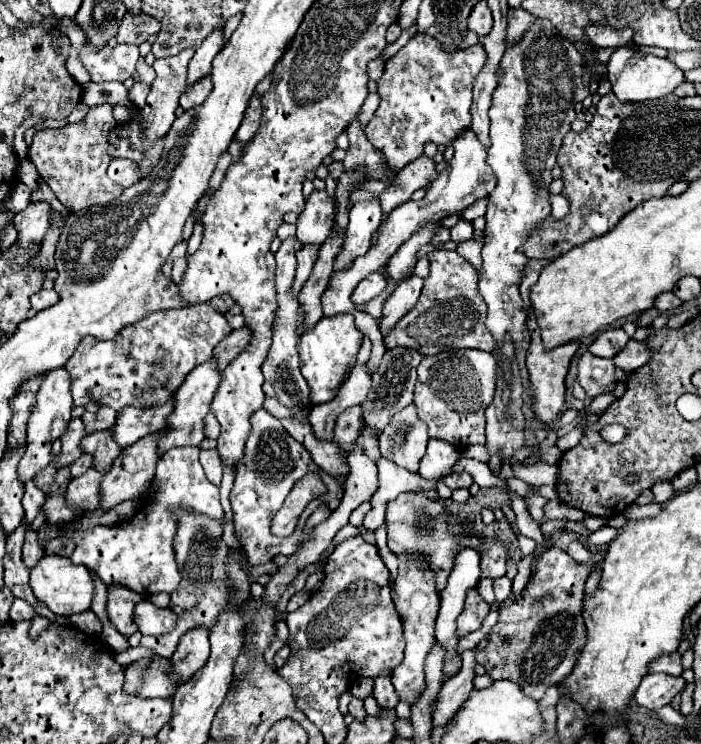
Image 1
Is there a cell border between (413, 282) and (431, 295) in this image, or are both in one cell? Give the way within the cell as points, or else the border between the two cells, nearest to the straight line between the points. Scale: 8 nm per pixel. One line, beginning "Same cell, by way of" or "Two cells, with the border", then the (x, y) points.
Two cells, with the border (383, 336), (385, 332), (389, 331), (389, 328), (393, 328), (416, 305), (424, 284), (423, 278)

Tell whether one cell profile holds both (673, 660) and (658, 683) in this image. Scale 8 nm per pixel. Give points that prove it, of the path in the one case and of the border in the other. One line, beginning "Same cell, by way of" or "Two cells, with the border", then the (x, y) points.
Two cells, with the border (647, 674), (665, 673), (668, 675), (673, 675), (674, 677), (681, 676)

